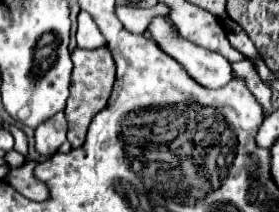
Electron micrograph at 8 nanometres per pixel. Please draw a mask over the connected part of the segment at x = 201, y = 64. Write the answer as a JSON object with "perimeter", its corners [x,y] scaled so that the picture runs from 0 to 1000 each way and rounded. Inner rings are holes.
{"perimeter":[[[588,75],[545,85],[545,104],[530,113],[530,151],[559,189],[559,208],[609,274],[624,274],[703,396],[724,396],[731,415],[796,415],[796,406],[810,406],[832,377],[832,321],[824,321],[824,292],[803,264],[789,264],[781,245],[753,245],[753,236],[738,236],[738,226],[724,226],[724,217],[710,217],[710,208],[652,179]]]}

